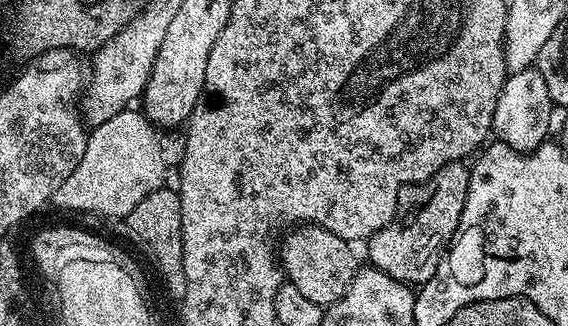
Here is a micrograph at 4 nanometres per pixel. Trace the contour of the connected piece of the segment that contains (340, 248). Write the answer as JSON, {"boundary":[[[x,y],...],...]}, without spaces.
{"boundary":[[[301,225],[289,233],[280,259],[288,282],[295,285],[303,297],[324,307],[343,297],[359,270],[357,255],[349,248],[352,246],[320,225]]]}

